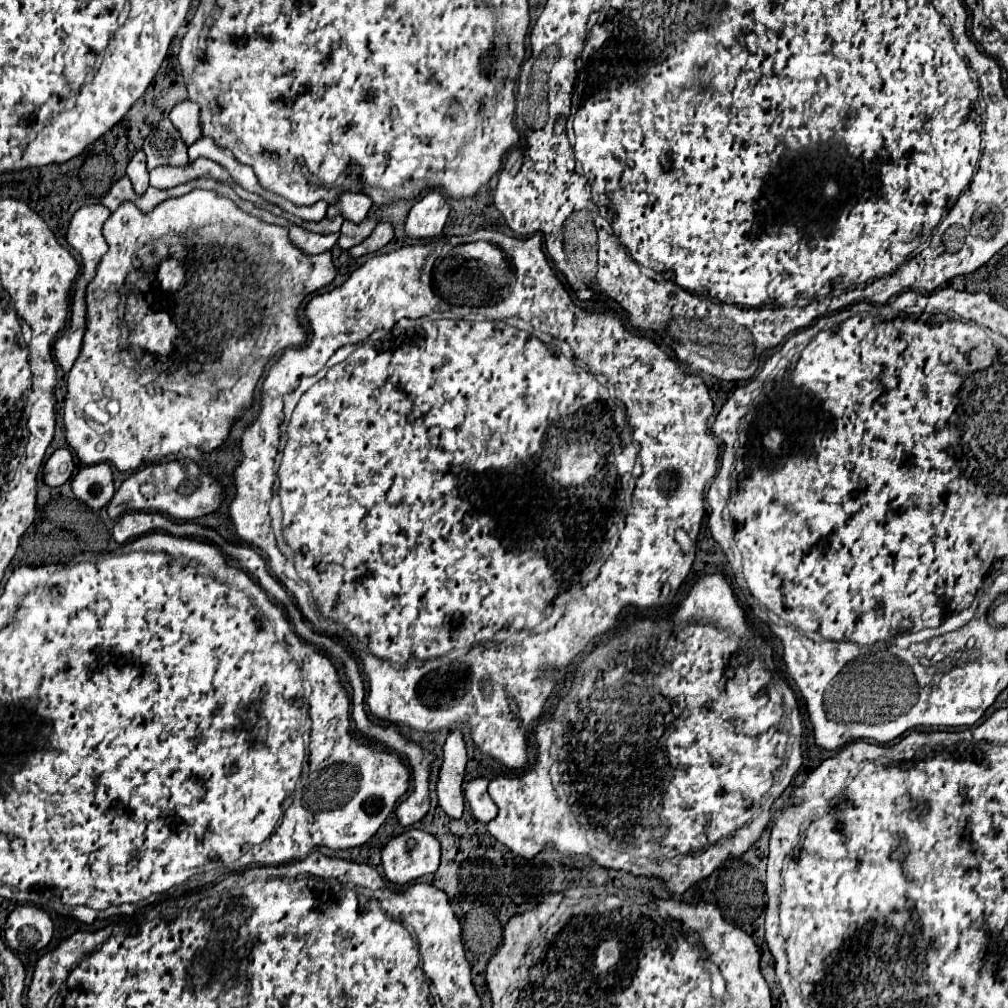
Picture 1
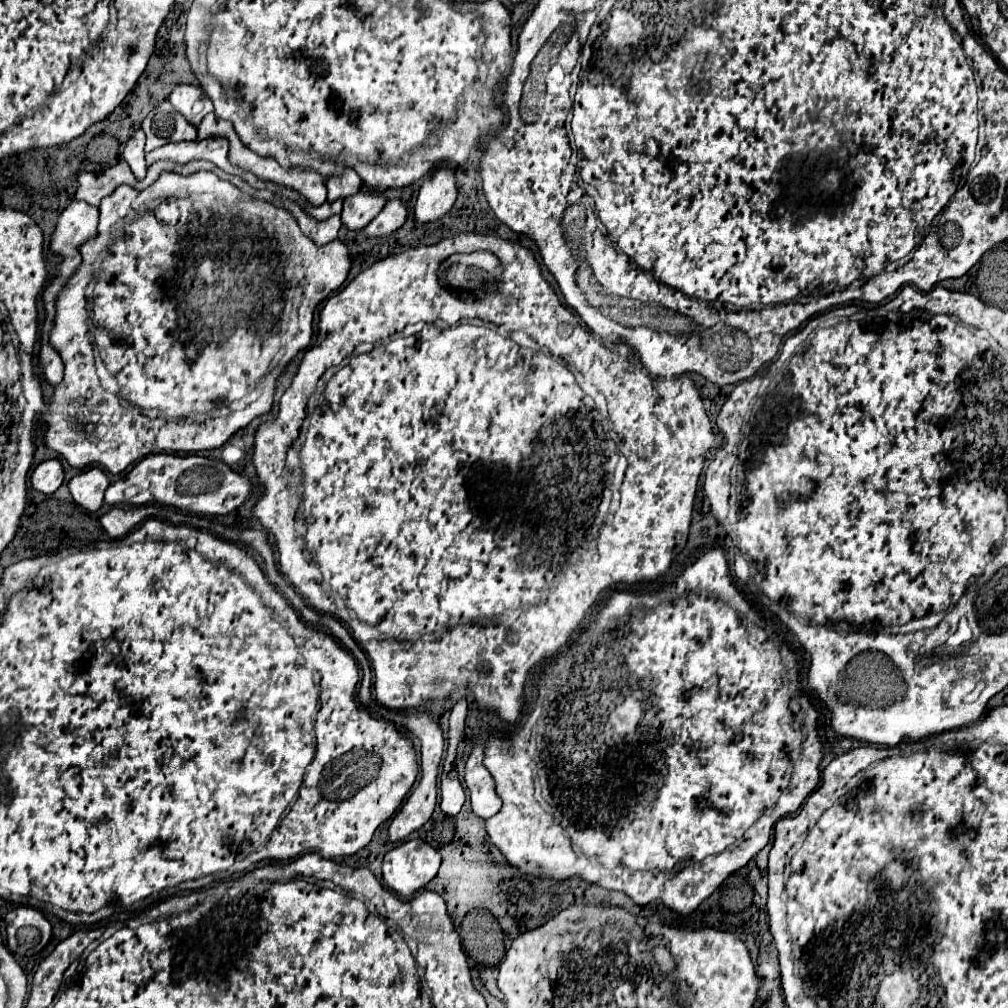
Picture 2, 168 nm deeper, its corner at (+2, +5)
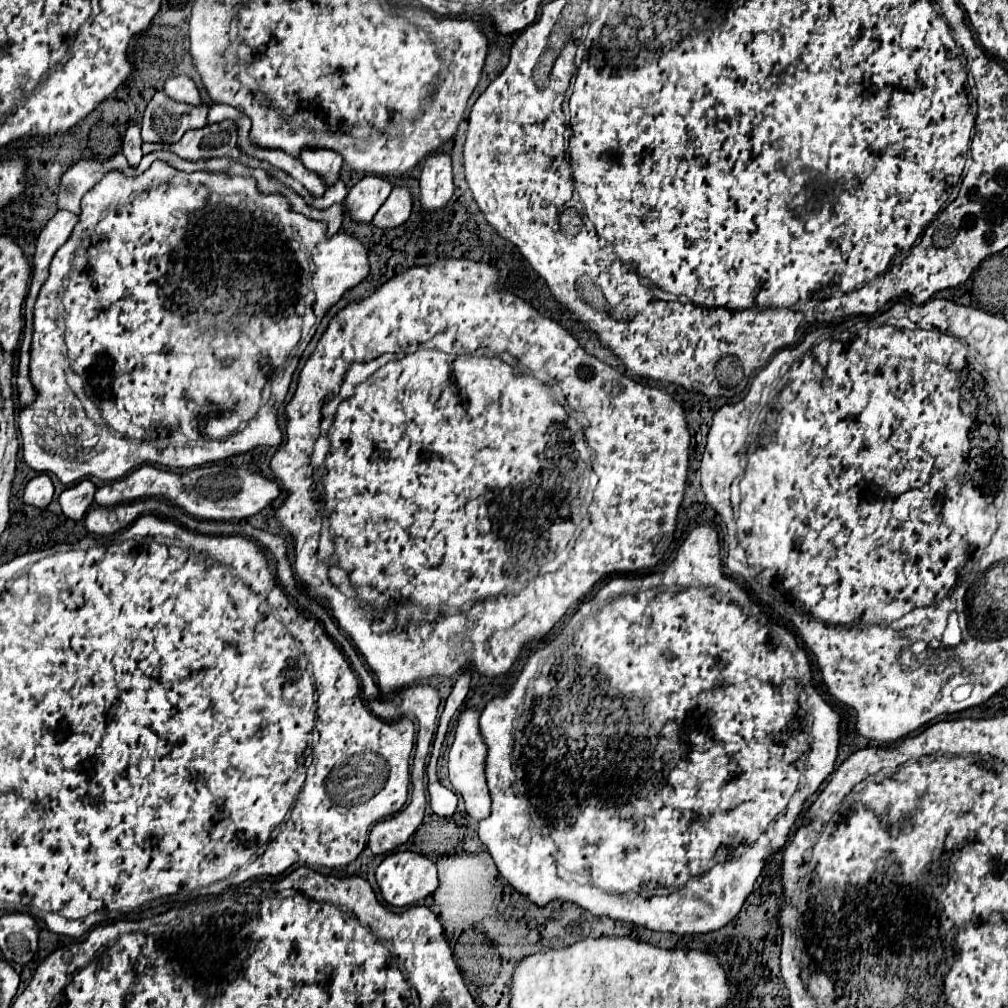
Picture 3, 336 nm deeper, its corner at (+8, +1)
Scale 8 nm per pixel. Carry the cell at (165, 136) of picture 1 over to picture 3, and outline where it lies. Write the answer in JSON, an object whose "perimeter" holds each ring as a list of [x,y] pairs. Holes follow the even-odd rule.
{"perimeter":[[[156,92],[144,110],[142,140],[172,144],[186,130],[202,128],[204,124],[208,124],[208,104],[190,106],[168,98],[164,92]]]}

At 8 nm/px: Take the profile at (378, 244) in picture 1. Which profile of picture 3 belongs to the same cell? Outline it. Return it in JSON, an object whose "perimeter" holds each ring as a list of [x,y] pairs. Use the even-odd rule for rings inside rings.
{"perimeter":[[[396,186],[382,208],[376,212],[372,224],[378,228],[394,228],[408,220],[412,212],[412,194],[408,186]]]}

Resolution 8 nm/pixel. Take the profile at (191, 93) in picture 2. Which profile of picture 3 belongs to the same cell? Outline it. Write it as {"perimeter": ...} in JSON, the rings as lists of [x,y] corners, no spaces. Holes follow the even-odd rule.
{"perimeter":[[[174,76],[174,78],[170,78],[164,84],[164,92],[170,98],[178,100],[178,102],[186,102],[186,104],[192,104],[192,106],[200,106],[202,104],[198,86],[188,76]]]}

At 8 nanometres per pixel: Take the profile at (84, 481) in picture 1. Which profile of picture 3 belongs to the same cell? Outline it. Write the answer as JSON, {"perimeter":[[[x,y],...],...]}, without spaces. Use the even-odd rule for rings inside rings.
{"perimeter":[[[82,480],[74,486],[68,486],[60,494],[62,514],[70,520],[82,520],[94,502],[94,492],[96,492],[96,486],[90,480]]]}

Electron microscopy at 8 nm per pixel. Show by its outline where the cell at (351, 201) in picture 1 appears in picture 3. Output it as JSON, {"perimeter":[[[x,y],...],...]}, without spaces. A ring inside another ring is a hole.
{"perimeter":[[[304,146],[300,150],[300,160],[302,160],[302,164],[306,168],[318,172],[326,180],[326,184],[332,184],[332,182],[338,180],[342,158],[334,150],[328,150],[328,148],[308,148],[308,146]]]}

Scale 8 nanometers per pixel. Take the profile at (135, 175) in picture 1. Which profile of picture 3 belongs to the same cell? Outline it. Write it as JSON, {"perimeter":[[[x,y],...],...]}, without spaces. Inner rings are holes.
{"perimeter":[[[134,124],[126,130],[126,136],[124,136],[124,142],[122,142],[122,152],[124,156],[128,158],[128,162],[132,166],[138,166],[140,158],[142,158],[142,138],[140,138],[140,124]]]}

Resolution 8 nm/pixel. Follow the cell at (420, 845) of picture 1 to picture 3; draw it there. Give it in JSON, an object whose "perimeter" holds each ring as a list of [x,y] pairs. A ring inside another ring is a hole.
{"perimeter":[[[396,852],[390,854],[382,860],[382,864],[376,868],[376,882],[380,888],[382,898],[390,906],[410,906],[416,902],[422,902],[428,894],[432,894],[438,888],[438,878],[436,878],[436,866],[430,858],[416,854],[416,852]]]}

